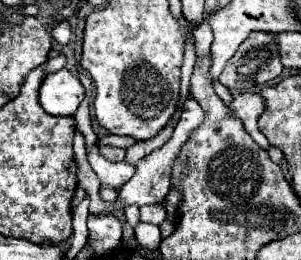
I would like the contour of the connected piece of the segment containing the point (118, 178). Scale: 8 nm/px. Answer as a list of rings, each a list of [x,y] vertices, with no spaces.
[[[95,143],[93,148],[87,154],[91,168],[95,170],[95,174],[99,176],[101,184],[111,186],[111,188],[119,188],[123,186],[133,174],[135,174],[135,166],[127,164],[127,162],[109,162],[99,154],[99,146]]]

